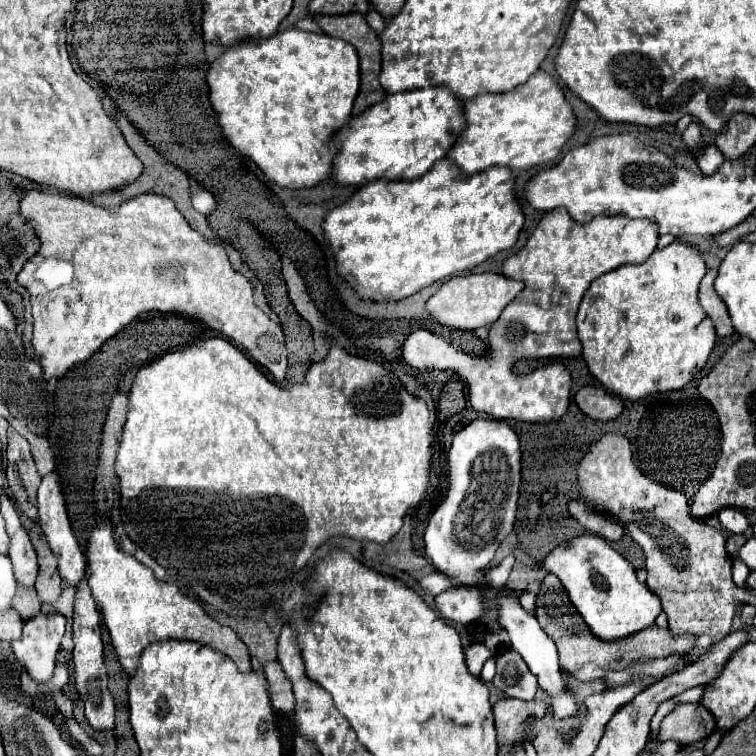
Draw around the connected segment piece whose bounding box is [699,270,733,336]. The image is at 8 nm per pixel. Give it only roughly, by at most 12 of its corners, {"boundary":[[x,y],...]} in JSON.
{"boundary":[[717,270],[699,286],[699,304],[717,336],[733,334],[723,300],[713,290]]}

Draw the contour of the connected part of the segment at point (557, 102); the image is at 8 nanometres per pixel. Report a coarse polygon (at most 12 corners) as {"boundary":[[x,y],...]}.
{"boundary":[[549,74],[463,104],[467,176],[547,164],[575,116]]}

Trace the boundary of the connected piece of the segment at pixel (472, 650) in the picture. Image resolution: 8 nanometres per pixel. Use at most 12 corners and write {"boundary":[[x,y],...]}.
{"boundary":[[471,644],[465,662],[473,676],[479,676],[491,656],[485,644]]}

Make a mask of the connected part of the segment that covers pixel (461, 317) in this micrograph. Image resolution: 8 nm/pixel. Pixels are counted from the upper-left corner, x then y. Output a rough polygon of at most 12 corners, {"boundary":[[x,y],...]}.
{"boundary":[[455,276],[427,300],[451,330],[493,324],[523,284]]}

